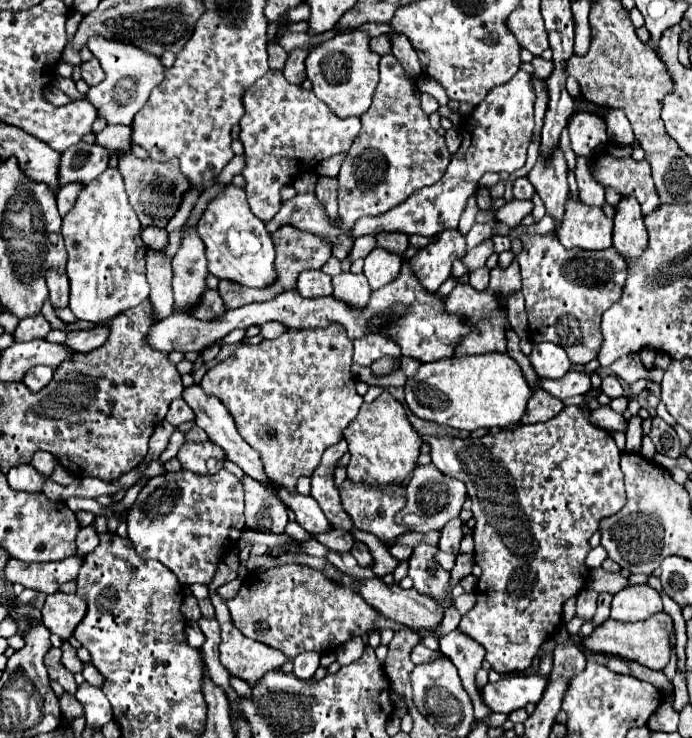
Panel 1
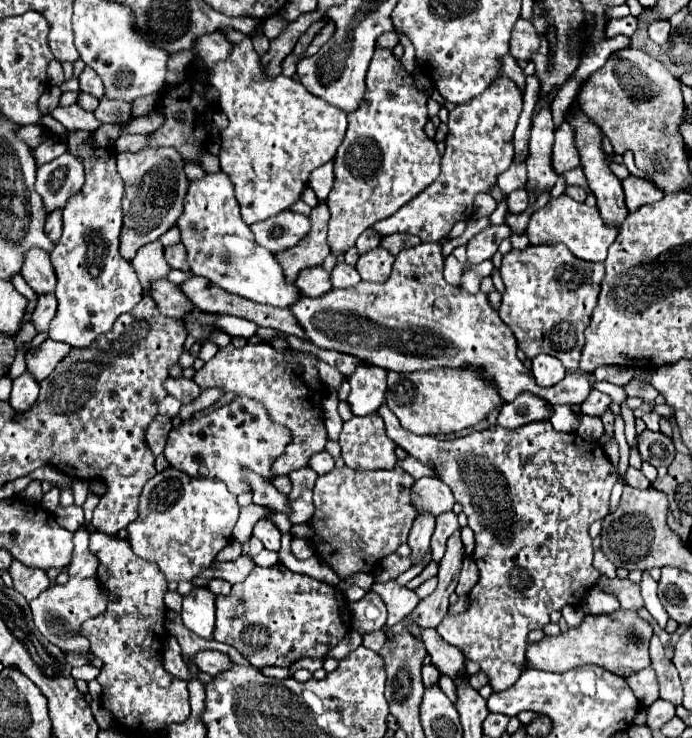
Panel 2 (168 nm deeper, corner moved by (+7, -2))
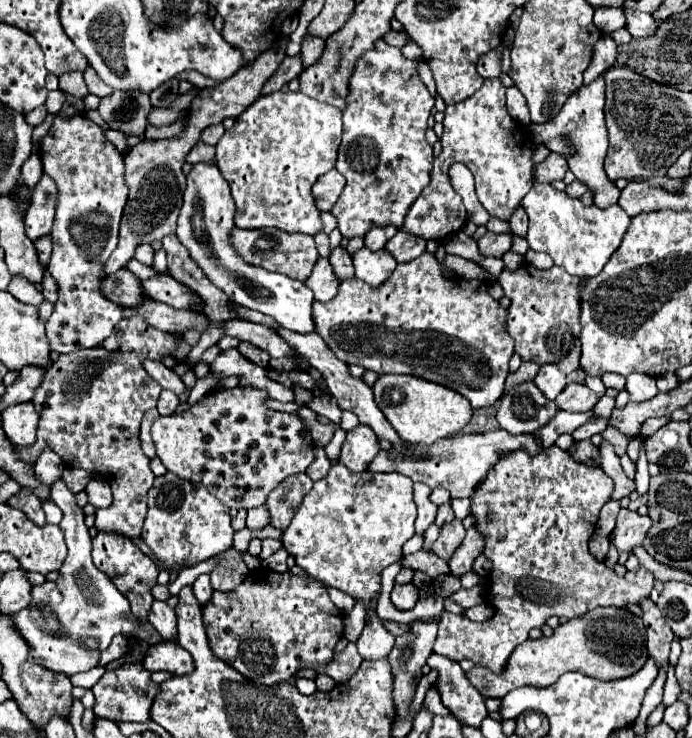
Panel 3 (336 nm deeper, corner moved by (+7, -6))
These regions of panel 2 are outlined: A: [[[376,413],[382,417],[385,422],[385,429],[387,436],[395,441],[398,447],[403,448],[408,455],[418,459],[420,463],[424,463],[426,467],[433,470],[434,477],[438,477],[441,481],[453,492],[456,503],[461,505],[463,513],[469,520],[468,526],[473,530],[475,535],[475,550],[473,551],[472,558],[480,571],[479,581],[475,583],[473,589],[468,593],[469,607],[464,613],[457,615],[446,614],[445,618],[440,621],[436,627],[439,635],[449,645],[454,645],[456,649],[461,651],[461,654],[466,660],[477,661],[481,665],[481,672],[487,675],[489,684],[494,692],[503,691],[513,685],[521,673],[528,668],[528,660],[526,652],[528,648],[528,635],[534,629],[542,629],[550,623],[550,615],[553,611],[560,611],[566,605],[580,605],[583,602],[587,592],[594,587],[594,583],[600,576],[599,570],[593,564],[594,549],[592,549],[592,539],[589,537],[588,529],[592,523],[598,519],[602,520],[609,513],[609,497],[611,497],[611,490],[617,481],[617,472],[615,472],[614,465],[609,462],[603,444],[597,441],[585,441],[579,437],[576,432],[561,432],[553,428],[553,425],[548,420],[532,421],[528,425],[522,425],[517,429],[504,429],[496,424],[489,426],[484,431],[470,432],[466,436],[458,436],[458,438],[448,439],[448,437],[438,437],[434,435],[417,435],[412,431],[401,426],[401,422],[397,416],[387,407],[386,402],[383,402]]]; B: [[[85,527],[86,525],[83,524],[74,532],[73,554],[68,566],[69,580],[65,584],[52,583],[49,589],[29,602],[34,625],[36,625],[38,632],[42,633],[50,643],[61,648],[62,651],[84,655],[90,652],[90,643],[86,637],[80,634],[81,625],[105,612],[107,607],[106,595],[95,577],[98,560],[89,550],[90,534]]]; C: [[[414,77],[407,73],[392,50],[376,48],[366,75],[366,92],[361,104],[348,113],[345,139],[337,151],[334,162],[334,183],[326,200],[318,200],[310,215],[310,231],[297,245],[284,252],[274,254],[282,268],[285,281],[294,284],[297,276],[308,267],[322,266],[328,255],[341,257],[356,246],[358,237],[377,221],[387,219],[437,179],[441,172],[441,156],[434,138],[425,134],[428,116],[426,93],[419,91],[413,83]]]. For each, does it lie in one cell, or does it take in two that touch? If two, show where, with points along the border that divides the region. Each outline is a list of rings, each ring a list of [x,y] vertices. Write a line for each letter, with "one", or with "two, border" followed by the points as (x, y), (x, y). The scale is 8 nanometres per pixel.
A: one
B: one
C: two, border (326, 200), (329, 212), (326, 243), (330, 253)

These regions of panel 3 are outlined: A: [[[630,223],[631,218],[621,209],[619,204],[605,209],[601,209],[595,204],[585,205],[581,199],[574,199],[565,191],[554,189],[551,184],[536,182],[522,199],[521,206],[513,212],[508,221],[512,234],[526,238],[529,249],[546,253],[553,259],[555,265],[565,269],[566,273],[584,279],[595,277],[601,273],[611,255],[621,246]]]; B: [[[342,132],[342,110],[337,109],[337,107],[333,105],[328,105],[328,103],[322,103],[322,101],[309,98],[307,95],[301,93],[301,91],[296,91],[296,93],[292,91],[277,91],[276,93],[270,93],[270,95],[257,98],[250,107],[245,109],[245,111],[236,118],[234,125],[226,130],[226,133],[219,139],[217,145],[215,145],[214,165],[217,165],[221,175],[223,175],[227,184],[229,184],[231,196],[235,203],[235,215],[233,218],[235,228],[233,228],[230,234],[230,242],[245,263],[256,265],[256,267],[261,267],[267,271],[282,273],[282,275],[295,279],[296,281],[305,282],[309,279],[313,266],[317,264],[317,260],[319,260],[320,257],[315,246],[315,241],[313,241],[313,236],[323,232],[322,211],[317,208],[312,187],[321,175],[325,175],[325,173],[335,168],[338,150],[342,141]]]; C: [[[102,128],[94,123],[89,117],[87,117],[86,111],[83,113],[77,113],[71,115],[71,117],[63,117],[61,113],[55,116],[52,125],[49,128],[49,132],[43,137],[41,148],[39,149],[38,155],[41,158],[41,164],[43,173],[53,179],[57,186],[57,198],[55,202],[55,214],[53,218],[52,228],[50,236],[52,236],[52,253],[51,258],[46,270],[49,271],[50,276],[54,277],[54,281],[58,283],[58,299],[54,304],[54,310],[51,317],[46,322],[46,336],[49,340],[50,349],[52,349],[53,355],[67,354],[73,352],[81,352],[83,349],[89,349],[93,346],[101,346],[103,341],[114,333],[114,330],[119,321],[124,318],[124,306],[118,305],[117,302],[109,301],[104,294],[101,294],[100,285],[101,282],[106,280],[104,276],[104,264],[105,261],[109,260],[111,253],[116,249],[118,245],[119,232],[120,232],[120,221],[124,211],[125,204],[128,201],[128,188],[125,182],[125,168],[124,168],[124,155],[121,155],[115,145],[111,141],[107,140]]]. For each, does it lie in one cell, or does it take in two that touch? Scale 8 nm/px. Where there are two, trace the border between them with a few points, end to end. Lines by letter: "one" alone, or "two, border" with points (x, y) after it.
A: two, border (521, 205), (527, 218), (526, 237)
B: two, border (235, 226), (242, 229), (274, 227), (287, 232), (308, 234), (312, 237)
C: one

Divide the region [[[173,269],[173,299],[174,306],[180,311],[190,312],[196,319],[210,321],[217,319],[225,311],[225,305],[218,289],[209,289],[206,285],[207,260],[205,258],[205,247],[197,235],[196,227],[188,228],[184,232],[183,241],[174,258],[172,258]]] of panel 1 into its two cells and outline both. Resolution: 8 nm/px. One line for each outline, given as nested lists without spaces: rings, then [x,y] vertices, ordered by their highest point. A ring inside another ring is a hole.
[[[195,226],[184,232],[180,249],[172,258],[172,269],[174,306],[180,311],[190,312],[207,289],[209,275],[205,247]]]
[[[207,288],[204,293],[202,293],[200,302],[197,302],[195,307],[191,308],[190,313],[196,317],[196,319],[210,321],[217,319],[225,311],[226,308],[219,290]]]

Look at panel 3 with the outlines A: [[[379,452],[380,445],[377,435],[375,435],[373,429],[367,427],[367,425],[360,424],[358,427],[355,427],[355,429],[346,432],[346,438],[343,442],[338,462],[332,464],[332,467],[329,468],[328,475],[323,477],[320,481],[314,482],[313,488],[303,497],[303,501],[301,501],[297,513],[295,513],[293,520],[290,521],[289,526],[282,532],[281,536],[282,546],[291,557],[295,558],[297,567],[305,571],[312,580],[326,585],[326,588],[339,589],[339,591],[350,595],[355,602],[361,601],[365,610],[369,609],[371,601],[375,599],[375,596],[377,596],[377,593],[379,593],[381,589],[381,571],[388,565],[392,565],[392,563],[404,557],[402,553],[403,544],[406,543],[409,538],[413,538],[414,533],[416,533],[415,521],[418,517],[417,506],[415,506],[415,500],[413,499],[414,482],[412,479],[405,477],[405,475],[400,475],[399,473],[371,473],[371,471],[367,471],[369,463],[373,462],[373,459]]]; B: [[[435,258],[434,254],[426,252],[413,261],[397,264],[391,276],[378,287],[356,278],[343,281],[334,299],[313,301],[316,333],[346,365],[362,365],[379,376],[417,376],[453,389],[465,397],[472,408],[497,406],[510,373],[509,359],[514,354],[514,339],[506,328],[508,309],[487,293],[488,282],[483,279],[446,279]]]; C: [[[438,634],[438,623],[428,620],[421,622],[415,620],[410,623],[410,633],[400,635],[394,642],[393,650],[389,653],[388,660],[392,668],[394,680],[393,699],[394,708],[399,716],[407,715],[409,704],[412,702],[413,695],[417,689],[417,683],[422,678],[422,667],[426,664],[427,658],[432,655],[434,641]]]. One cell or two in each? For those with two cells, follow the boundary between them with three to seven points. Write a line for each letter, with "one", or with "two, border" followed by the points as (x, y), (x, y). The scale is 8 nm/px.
A: two, border (338, 462), (354, 472), (366, 471)
B: one
C: one

